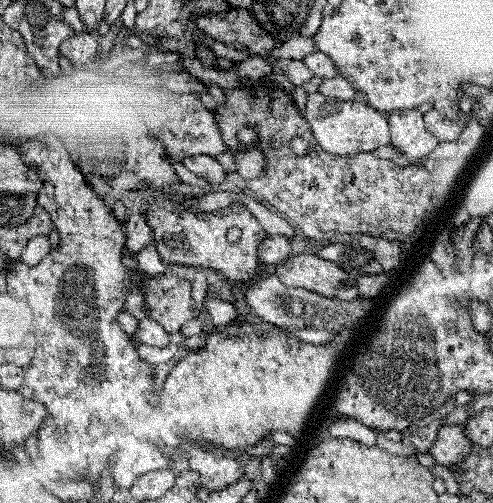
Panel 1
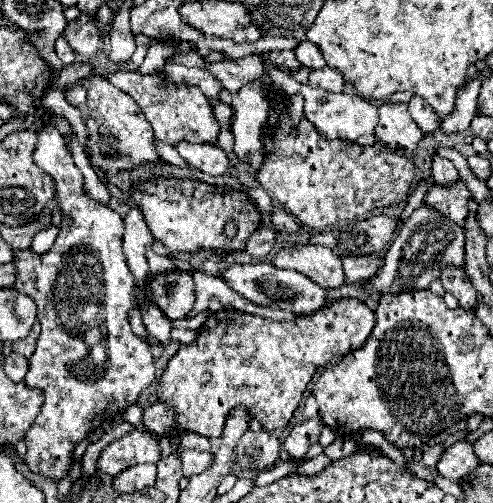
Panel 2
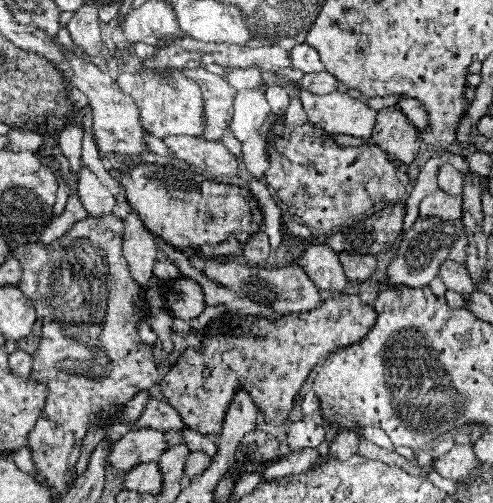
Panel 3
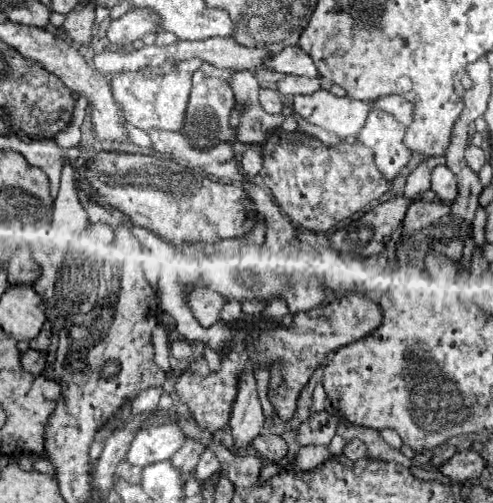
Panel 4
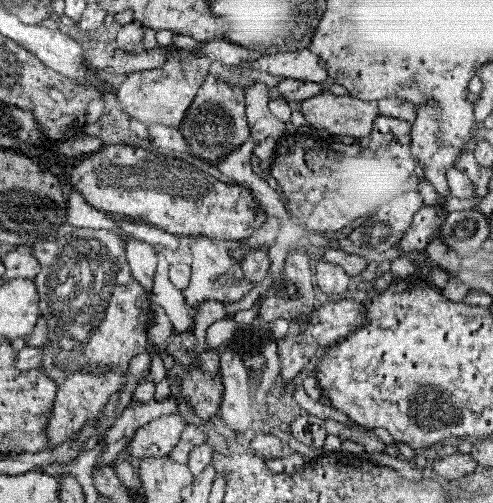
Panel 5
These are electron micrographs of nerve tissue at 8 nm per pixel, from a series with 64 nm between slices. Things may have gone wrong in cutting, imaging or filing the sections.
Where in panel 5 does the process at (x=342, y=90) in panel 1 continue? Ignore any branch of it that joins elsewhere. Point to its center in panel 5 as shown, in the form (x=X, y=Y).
(x=289, y=91)

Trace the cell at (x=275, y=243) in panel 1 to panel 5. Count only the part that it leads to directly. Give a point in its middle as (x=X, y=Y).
(x=257, y=264)

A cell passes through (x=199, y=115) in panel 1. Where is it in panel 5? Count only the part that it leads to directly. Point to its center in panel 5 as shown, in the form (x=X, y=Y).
(x=158, y=96)

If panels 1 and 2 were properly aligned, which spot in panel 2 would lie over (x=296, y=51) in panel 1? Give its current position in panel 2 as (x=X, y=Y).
(x=294, y=42)

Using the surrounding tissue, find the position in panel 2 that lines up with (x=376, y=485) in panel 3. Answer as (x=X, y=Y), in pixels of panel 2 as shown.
(x=376, y=485)

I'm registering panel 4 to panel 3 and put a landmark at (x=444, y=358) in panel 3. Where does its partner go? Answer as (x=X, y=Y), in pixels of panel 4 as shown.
(x=452, y=359)

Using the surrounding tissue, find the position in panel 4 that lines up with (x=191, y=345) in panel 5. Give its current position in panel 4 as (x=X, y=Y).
(x=199, y=346)

